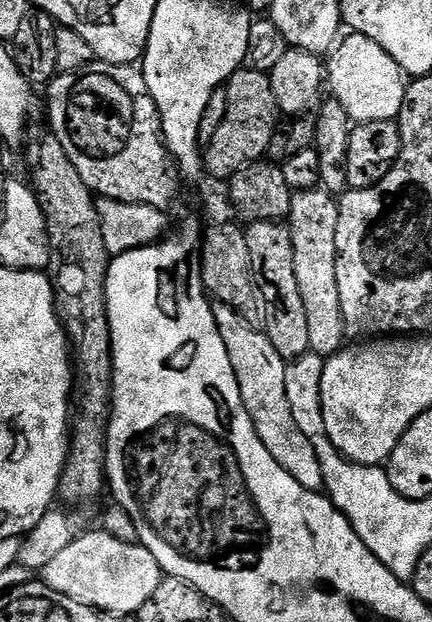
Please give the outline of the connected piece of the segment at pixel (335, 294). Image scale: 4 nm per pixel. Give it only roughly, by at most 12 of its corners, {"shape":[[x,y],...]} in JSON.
{"shape":[[293,192],[287,226],[312,354],[346,346],[338,200]]}

